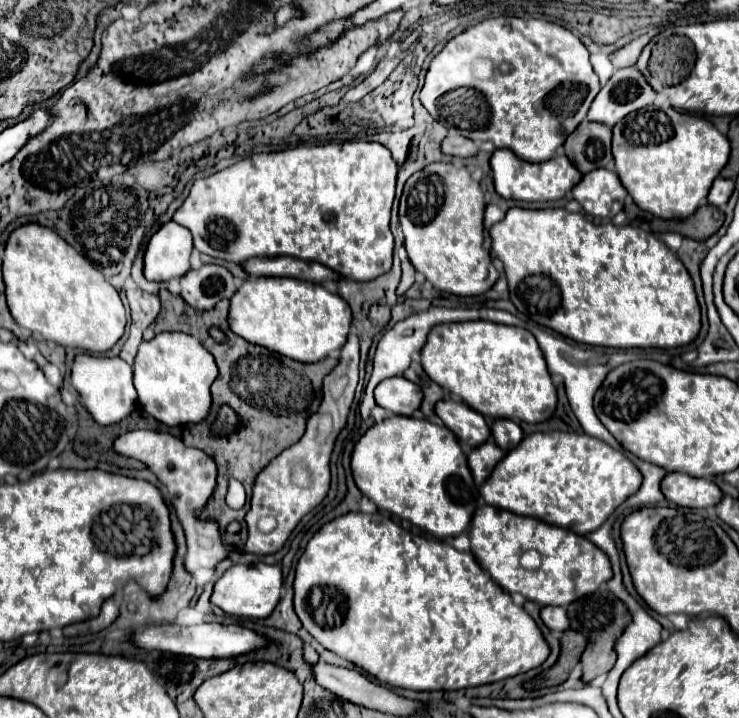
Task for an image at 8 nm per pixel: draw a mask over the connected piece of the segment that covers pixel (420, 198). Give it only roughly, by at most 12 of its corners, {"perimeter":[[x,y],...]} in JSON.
{"perimeter":[[430,164],[400,198],[412,266],[442,292],[498,280],[484,194],[466,168]]}

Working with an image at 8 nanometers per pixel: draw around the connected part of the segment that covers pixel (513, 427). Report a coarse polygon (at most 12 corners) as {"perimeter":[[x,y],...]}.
{"perimeter":[[496,420],[492,438],[504,452],[522,442],[524,432],[512,420]]}

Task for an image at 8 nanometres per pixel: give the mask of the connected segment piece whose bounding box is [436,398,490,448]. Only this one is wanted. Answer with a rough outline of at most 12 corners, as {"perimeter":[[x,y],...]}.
{"perimeter":[[452,398],[436,414],[460,444],[476,448],[490,438],[490,426],[474,408]]}

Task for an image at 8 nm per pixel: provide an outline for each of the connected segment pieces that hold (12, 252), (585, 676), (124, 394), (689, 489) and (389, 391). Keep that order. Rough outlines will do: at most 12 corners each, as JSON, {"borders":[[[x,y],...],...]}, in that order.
{"borders":[[[16,228],[2,274],[16,324],[102,354],[116,288],[54,230]],[[606,586],[568,606],[582,626],[582,682],[606,674],[632,622]],[[78,354],[72,386],[106,426],[136,406],[132,366]],[[670,472],[664,496],[686,508],[710,508],[722,490],[708,478]],[[398,376],[374,390],[378,406],[412,416],[422,404],[418,384]]]}

